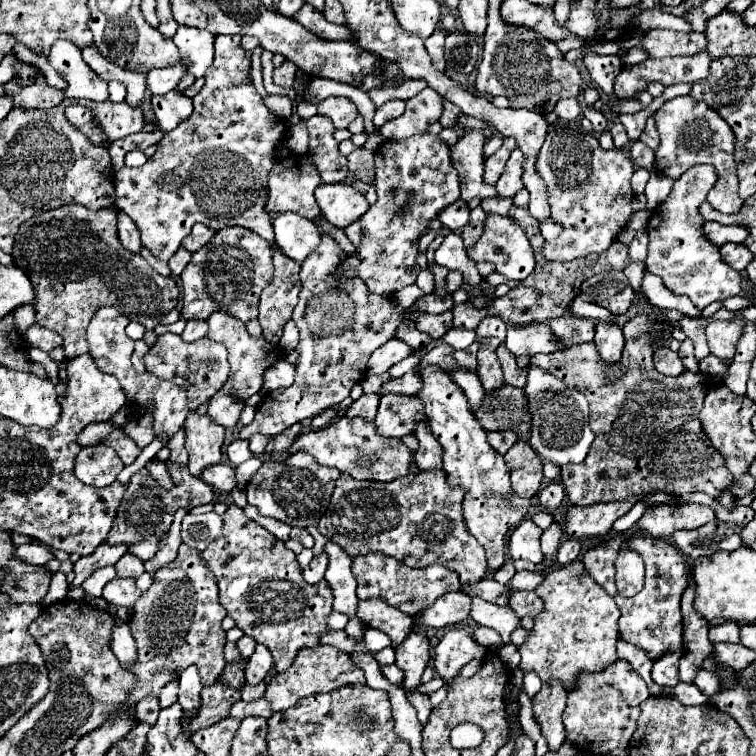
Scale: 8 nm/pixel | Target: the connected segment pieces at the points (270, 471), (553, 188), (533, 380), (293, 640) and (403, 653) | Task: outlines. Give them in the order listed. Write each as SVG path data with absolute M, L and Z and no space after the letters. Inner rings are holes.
M299 451L289 459L263 463L247 483L245 493L247 493L247 501L255 505L261 515L275 517L291 527L309 527L309 525L317 525L321 515L327 511L339 475L341 473L337 469L323 467L309 453Z
M551 129L547 133L547 139L541 147L539 159L537 159L537 173L545 179L547 191L549 191L549 203L551 203L551 218L555 223L563 227L561 235L555 241L543 243L543 255L549 261L573 261L579 257L587 257L591 253L607 251L617 233L625 227L631 211L631 199L635 197L629 179L635 171L635 165L629 159L629 153L625 149L613 149L605 151L601 149L597 137L575 131L575 133L563 133L561 129Z
M533 365L529 367L529 377L523 391L529 399L529 411L533 417L529 443L539 453L539 457L555 465L581 463L595 439L593 431L589 429L589 403L585 395L581 395L581 391L567 389L561 379Z
M229 505L221 517L221 535L201 553L217 579L219 603L245 635L271 651L275 669L285 671L301 649L319 645L319 633L327 631L333 593L325 579L317 585L305 583L295 553L267 529L247 519L239 505Z
M411 631L401 645L395 649L397 667L405 673L401 687L417 689L421 685L421 675L431 659L431 643L425 635Z

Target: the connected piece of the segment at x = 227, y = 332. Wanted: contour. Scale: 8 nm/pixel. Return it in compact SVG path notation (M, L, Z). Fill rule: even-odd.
M215 311L213 315L209 315L207 319L209 323L209 333L207 337L213 339L213 341L219 341L227 347L229 351L229 365L231 365L231 371L229 371L229 379L223 387L223 391L231 393L235 399L241 399L241 401L247 401L251 395L255 395L261 385L263 385L263 373L273 365L277 363L277 359L283 359L285 353L277 349L277 345L265 341L265 337L251 337L247 333L247 327L245 323L241 323L239 319L233 319L231 315L225 315L223 311Z

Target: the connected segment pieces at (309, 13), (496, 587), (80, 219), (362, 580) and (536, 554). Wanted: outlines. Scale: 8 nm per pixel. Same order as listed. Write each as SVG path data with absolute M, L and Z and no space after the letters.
M305 3L301 7L301 11L297 11L297 15L293 17L297 23L301 23L307 31L315 33L321 39L349 39L349 27L345 25L333 25L329 23L323 13L317 13L313 7L309 7L309 3Z
M481 579L475 585L463 585L463 591L467 595L479 595L481 599L493 603L493 605L507 605L507 587L493 581L493 579Z
M65 205L53 211L45 211L29 221L25 221L15 235L13 259L17 267L21 267L35 287L33 305L37 309L37 323L57 331L63 337L63 349L69 359L87 353L89 343L85 339L85 331L93 315L99 307L121 307L125 315L131 315L133 321L141 325L159 325L161 319L177 307L179 303L179 285L173 277L163 277L141 257L125 251L121 241L117 239L117 211L103 209L103 211L89 211L81 205Z
M369 553L369 555L355 557L351 571L359 583L357 599L363 601L363 599L383 597L387 599L387 603L391 603L393 607L397 607L399 611L411 617L419 615L419 611L425 611L425 607L429 607L429 603L435 603L441 595L461 589L457 573L447 567L441 567L441 565L429 565L423 568L405 567L397 559L381 555L381 553Z
M525 519L511 535L509 539L509 555L513 559L527 559L535 565L543 563L545 561L545 555L541 553L541 543L539 543L539 537L541 537L541 529L531 521L531 519Z

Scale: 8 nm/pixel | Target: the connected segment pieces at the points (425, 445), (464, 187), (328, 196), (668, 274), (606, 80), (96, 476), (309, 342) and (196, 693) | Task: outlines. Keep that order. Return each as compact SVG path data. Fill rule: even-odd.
M421 419L421 423L417 425L415 431L417 439L419 439L419 449L415 453L415 463L421 471L433 471L433 469L441 469L441 459L443 459L443 447L433 439L429 425Z
M467 129L465 137L461 137L457 145L451 147L451 161L459 171L463 201L471 201L473 197L497 197L495 187L487 185L483 179L483 145L485 137L477 135L473 129Z
M319 185L315 191L321 215L335 227L345 229L367 213L369 203L361 191L351 185Z
M695 165L691 169L687 169L675 183L673 183L673 191L669 193L669 199L665 199L665 203L661 203L661 207L657 207L647 223L647 235L649 235L649 253L645 259L647 271L661 277L663 285L677 295L687 295L695 307L705 309L707 305L711 305L717 299L729 299L733 295L741 293L741 273L735 271L733 267L729 267L719 253L719 245L711 243L705 233L703 233L703 217L699 213L701 203L707 199L707 193L711 191L713 183L717 181L717 171L713 165Z
M587 53L583 55L583 63L591 75L591 79L607 93L613 93L613 79L617 77L617 71L621 71L623 63L617 55L597 55Z
M103 443L93 445L93 447L83 447L75 459L77 479L93 487L111 485L123 467L125 465L119 459L119 455Z
M315 219L321 235L319 247L307 255L301 265L301 293L293 311L293 321L299 329L299 359L295 383L289 389L271 391L257 407L255 421L239 431L241 439L251 439L255 433L275 437L293 423L301 423L319 415L323 409L341 403L349 397L349 391L367 373L367 361L371 353L385 345L403 321L405 309L393 301L369 293L363 279L335 279L337 265L345 259L345 251L339 243L321 227Z
M189 667L179 677L179 703L185 711L185 719L189 715L197 713L197 707L201 707L201 679L197 673L197 667Z

